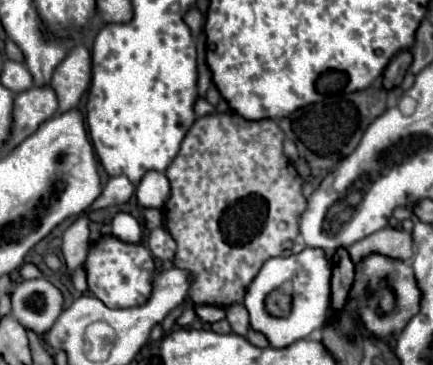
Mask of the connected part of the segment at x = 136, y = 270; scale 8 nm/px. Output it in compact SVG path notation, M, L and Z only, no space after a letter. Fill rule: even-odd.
M101 235L97 241L89 243L83 269L87 275L89 293L111 309L137 307L147 303L151 297L155 259L149 247L145 247L143 243L123 243L115 235Z

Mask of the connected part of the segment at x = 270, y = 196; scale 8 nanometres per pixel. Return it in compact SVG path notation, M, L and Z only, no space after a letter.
M235 111L221 115L213 113L207 117L197 117L189 127L181 149L173 163L167 167L165 175L171 183L171 197L163 205L165 229L177 243L175 267L193 273L193 283L189 287L189 299L195 305L215 305L227 309L229 305L241 303L247 285L259 273L261 265L281 255L293 245L299 235L299 213L307 207L301 193L303 179L295 171L293 163L283 153L285 135L273 119L247 121Z

